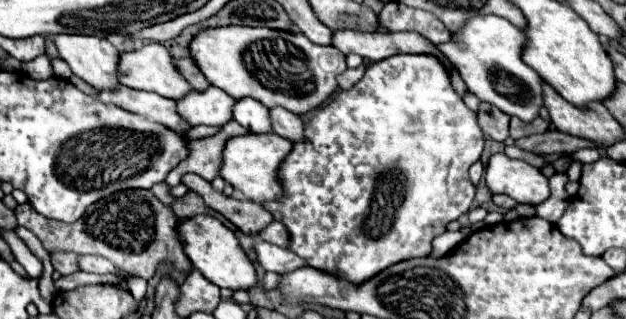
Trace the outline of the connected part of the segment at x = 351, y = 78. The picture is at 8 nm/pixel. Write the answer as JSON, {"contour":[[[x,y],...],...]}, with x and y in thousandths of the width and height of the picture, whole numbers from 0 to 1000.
{"contour":[[[578,201],[578,207],[572,207],[572,213],[556,213],[550,232],[543,232],[543,245],[540,245],[540,270],[546,276],[546,282],[556,282],[556,276],[562,276],[578,238],[581,238],[581,219],[585,219],[585,207]]]}

